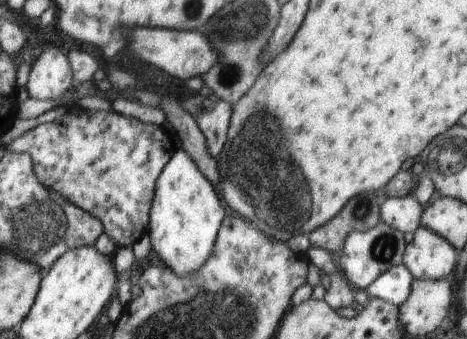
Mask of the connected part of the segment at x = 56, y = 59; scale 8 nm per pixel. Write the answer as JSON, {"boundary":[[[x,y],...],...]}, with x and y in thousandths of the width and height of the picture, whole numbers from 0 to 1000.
{"boundary":[[[122,142],[92,150],[69,189],[54,260],[73,292],[120,292],[154,251],[154,204],[141,162]]]}

